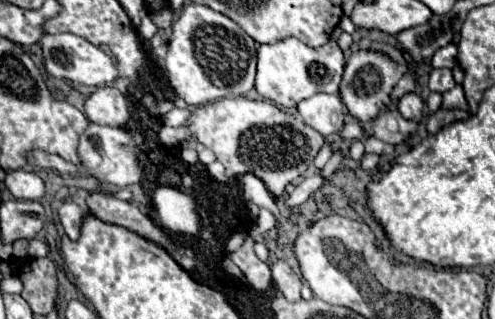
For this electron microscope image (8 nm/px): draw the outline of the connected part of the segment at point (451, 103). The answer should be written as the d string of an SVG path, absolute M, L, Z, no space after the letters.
M455 85L455 89L443 93L443 105L445 109L461 109L461 111L467 111L467 101L465 101L465 95L463 95L463 89L461 85Z

